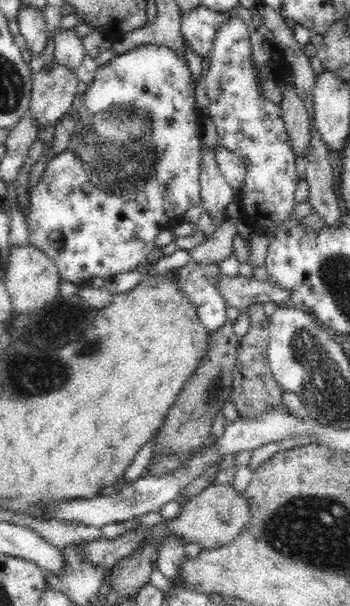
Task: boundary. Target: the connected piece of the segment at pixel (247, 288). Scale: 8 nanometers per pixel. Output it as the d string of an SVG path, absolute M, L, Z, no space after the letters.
M223 276L218 281L219 294L223 295L227 306L242 310L251 304L275 302L279 306L292 306L289 290L263 280L245 276Z

